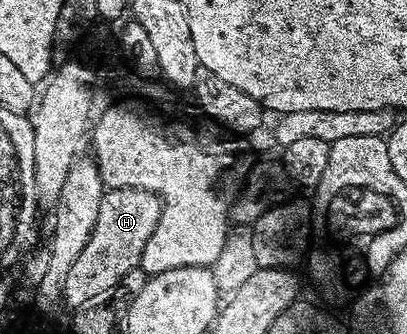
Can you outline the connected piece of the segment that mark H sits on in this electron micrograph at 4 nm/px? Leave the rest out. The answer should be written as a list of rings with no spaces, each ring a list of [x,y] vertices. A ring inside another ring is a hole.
[[[113,187],[103,192],[97,221],[92,235],[85,242],[85,249],[77,256],[77,261],[64,281],[62,302],[78,309],[102,300],[131,270],[139,267],[153,229],[161,217],[159,196],[136,187]]]

